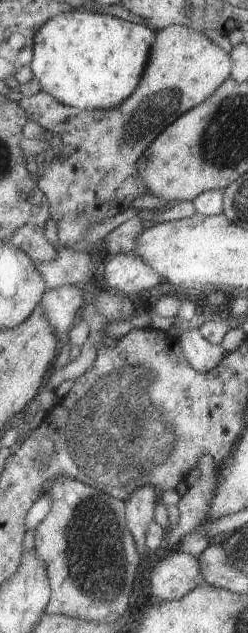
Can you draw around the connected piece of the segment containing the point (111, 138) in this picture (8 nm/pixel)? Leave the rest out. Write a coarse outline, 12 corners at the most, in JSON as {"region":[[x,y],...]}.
{"region":[[155,32],[135,90],[19,100],[60,135],[38,164],[60,248],[150,194],[137,161],[229,77],[204,34]]}

